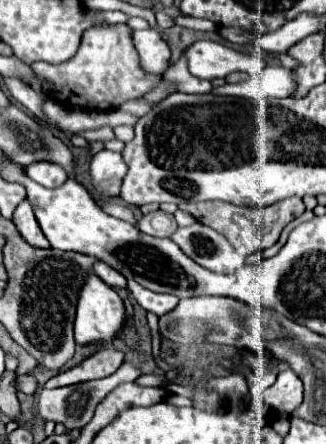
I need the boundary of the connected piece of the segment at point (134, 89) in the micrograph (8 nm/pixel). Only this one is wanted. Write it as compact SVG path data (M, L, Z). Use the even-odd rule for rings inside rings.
M128 25L92 27L84 33L82 45L70 61L62 65L34 63L32 71L52 85L50 97L56 97L68 109L80 107L86 111L110 111L128 99L146 95L160 83L160 79L148 77L140 69L140 57L132 45L132 31Z

